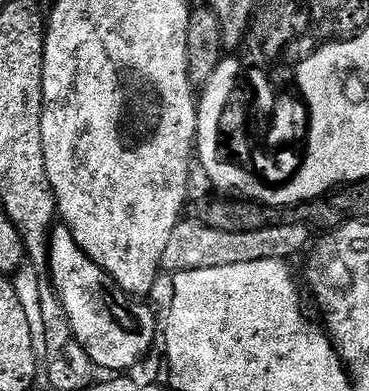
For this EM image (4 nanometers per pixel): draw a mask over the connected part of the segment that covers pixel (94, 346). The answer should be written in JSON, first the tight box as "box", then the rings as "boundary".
{"box":[48,226,155,374],"boundary":[[[64,226],[54,227],[49,238],[48,275],[70,320],[74,338],[99,367],[109,374],[125,374],[128,373],[125,372],[128,368],[135,367],[144,358],[145,351],[152,346],[155,336],[130,320],[122,305],[121,289],[117,287],[117,283],[73,241],[73,236]]]}

